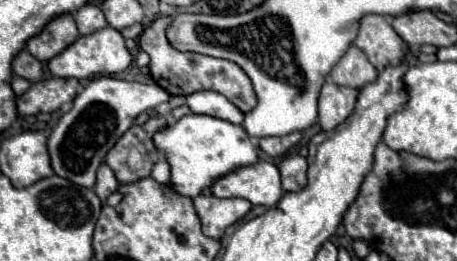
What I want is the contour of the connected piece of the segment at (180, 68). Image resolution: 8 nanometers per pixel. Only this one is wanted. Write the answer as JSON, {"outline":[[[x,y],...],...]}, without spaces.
{"outline":[[[159,17],[153,21],[153,25],[149,29],[145,29],[141,33],[141,37],[137,39],[139,47],[149,53],[151,63],[151,75],[153,79],[171,95],[189,95],[195,91],[217,91],[221,95],[225,95],[233,105],[237,105],[243,113],[251,111],[257,105],[257,97],[251,85],[251,79],[247,77],[247,73],[233,61],[227,59],[215,59],[215,57],[207,57],[207,55],[199,55],[199,53],[181,53],[177,51],[167,39],[165,39],[165,31],[169,27],[171,19],[167,17]]]}

